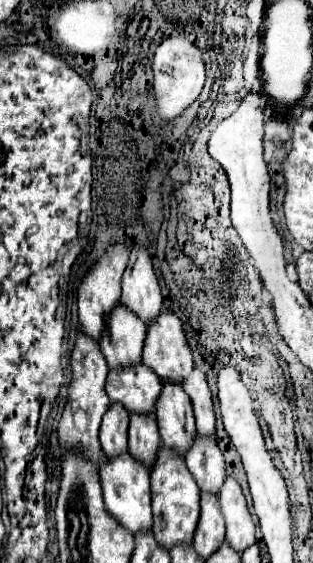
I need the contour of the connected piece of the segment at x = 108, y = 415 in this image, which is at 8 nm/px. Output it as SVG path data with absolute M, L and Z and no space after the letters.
M113 402L103 416L99 442L107 456L117 456L127 450L127 428L129 428L129 412L119 402Z

